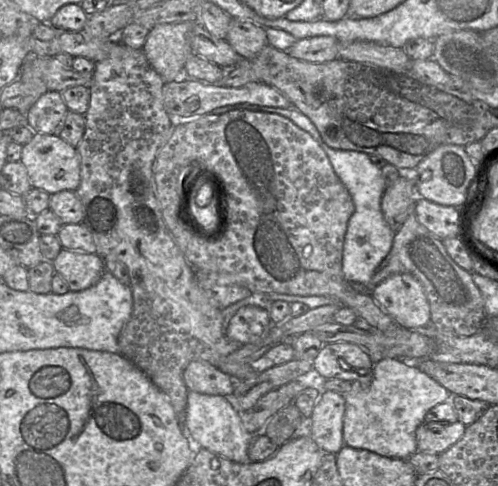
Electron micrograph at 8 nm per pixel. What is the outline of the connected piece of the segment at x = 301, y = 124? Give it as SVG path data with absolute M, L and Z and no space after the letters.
M239 103L219 107L210 114L221 115L233 110L249 110L265 113L274 113L288 118L299 128L306 131L326 153L334 172L349 192L354 212L350 217L344 238L342 254L342 272L346 280L362 284L370 284L370 280L384 258L392 248L396 232L389 226L383 217L381 200L385 192L385 181L381 169L374 165L370 155L353 150L337 150L329 147L321 138L319 131L311 120L303 113L292 108L277 108L259 106L249 103Z

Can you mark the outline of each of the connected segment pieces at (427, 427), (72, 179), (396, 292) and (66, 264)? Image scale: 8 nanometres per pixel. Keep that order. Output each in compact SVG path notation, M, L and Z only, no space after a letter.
M424 421L416 430L417 450L440 455L462 438L466 425L455 422Z
M35 133L31 141L23 145L20 162L27 170L28 179L32 188L41 189L49 195L64 190L76 191L80 185L80 164L78 153L74 147L65 142L58 135Z
M409 273L393 274L372 287L373 299L396 323L422 329L431 323L430 306L420 281Z
M62 248L50 262L70 291L82 291L92 287L106 271L103 257L96 253L72 252Z

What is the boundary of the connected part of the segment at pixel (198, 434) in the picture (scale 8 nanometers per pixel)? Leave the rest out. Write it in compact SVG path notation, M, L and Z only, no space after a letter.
M188 390L187 406L182 415L182 426L186 434L200 448L205 448L236 463L250 463L248 449L254 439L252 435L255 434L247 431L243 416L236 410L229 397Z

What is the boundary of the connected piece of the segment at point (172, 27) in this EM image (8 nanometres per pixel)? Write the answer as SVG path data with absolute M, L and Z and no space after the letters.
M191 21L158 24L148 33L142 50L165 83L185 74L185 63L193 54L187 41L192 24Z

